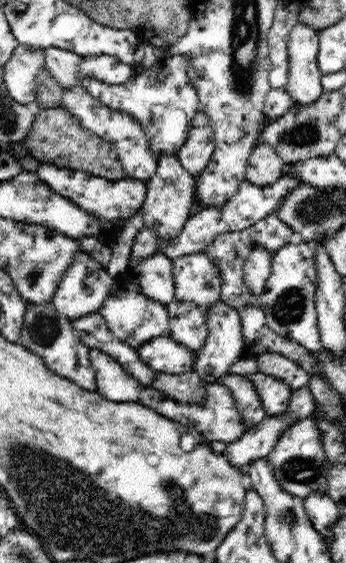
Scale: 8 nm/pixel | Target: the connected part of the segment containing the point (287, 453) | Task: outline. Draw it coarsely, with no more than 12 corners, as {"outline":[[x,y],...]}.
{"outline":[[312,417],[266,457],[282,490],[327,492],[328,461]]}

